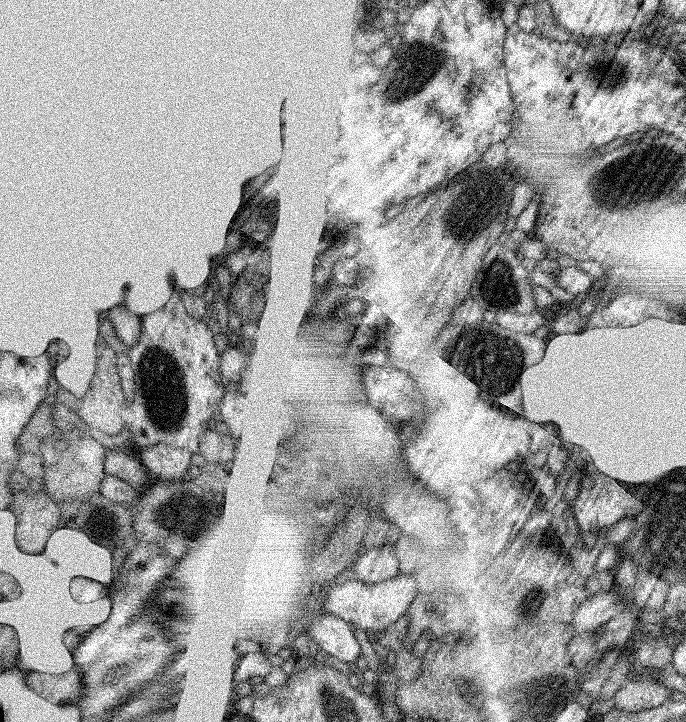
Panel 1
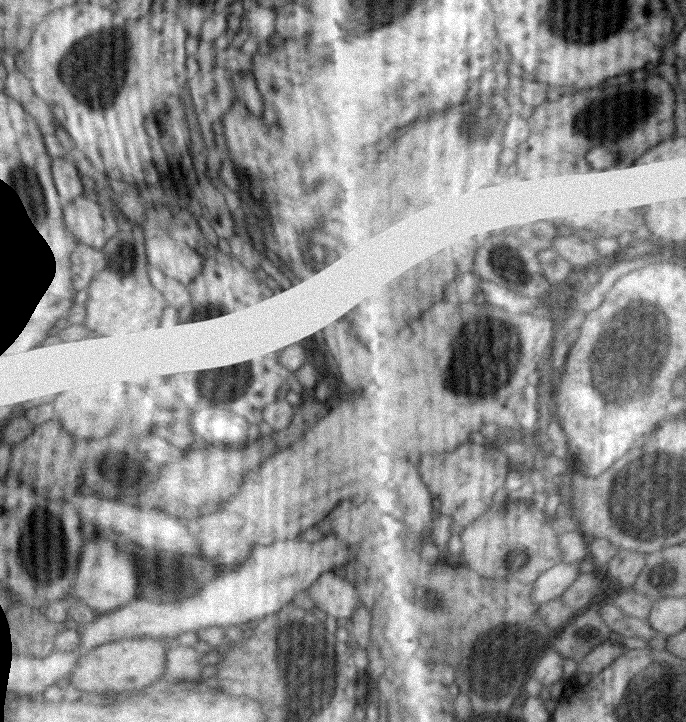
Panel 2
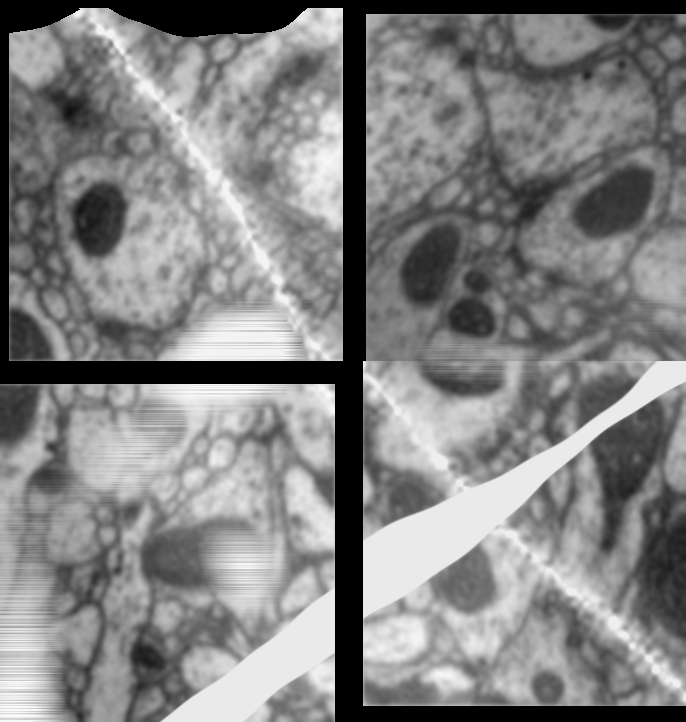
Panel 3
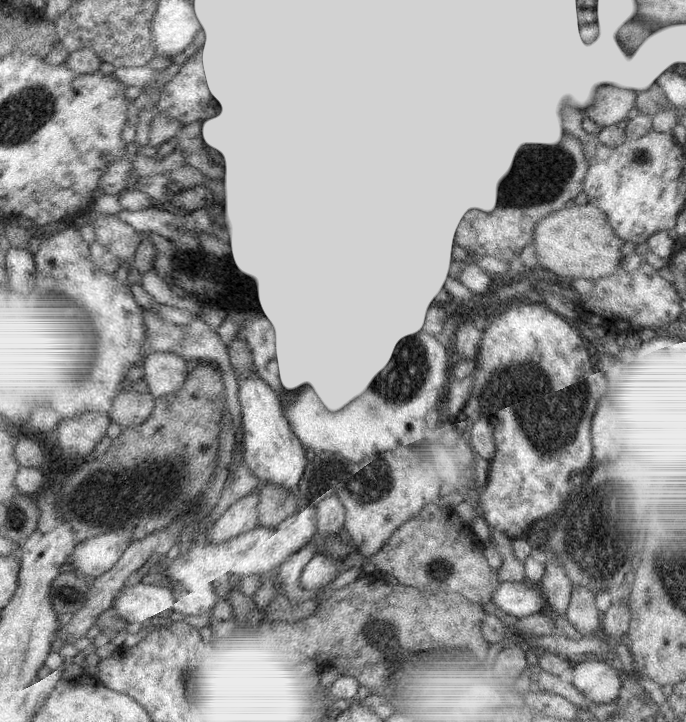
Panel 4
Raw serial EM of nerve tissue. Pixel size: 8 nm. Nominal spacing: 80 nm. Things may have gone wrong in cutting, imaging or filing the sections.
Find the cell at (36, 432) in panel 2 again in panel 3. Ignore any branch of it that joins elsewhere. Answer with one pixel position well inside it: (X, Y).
(36, 581)

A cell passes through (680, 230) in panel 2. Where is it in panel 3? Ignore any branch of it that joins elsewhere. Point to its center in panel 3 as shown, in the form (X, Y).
(675, 268)

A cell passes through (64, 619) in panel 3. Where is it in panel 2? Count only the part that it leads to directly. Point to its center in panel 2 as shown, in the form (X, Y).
(105, 578)

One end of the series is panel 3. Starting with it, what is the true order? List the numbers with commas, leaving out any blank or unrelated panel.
3, 4, 1, 2

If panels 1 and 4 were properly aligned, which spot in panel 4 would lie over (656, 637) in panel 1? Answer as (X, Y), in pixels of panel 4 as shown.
(555, 649)

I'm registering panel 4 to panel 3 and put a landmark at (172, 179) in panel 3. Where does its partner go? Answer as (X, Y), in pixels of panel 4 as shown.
(109, 102)

